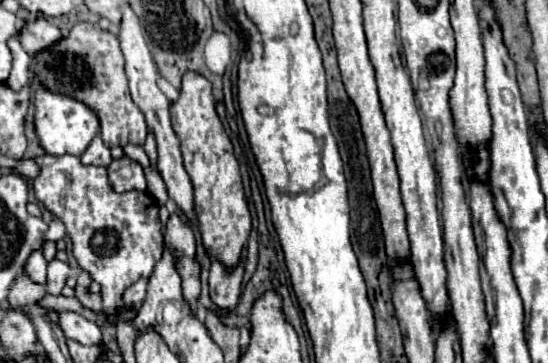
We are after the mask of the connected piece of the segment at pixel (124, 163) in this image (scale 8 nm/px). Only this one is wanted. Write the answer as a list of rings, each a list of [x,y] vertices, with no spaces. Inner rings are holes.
[[[126,156],[122,160],[114,160],[112,166],[108,166],[108,176],[116,192],[146,190],[146,178],[144,178],[142,166],[128,160]]]

